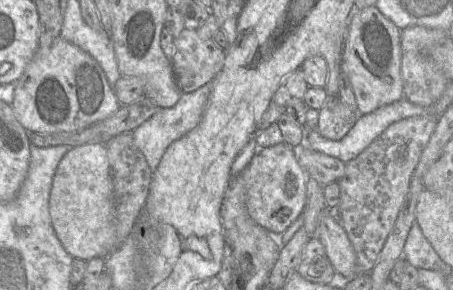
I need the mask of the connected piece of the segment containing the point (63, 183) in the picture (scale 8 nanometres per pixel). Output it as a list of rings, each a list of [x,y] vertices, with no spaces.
[[[92,142],[71,148],[61,159],[53,177],[49,211],[54,231],[63,248],[74,259],[89,261],[107,257],[116,247],[117,211],[115,205],[112,172],[106,145]]]

